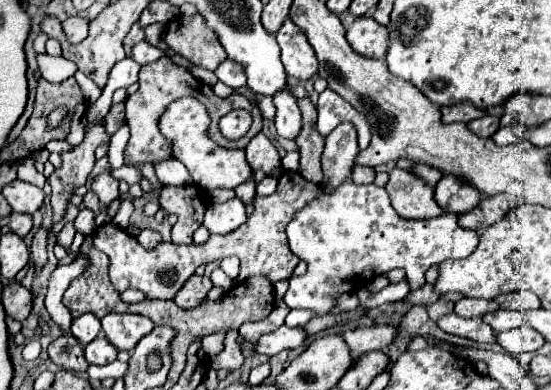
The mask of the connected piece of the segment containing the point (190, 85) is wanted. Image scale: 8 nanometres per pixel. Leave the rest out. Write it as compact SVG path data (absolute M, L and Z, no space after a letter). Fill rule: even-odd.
M161 57L159 61L153 61L153 63L147 63L141 67L141 73L139 73L139 89L127 97L125 105L127 105L127 125L131 129L131 137L129 137L129 143L125 147L125 157L131 161L131 163L157 163L157 161L163 161L163 159L169 159L171 157L171 141L165 139L161 133L159 133L159 117L161 113L167 109L167 105L175 99L179 99L181 95L193 95L197 97L203 105L207 105L207 111L211 115L211 127L209 127L209 137L213 137L219 145L228 149L240 148L244 149L249 143L249 139L261 131L261 111L255 103L251 103L245 95L241 93L231 93L227 99L219 99L213 95L213 89L201 81L197 81L187 69L175 65L169 57ZM237 107L251 107L251 115L253 115L253 125L251 129L245 133L245 136L237 141L230 141L225 139L221 133L219 133L219 119L237 109Z

